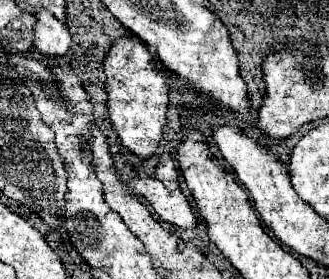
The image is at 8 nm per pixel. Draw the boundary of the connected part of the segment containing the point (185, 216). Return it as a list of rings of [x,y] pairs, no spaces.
[[[146,177],[146,179],[132,179],[128,183],[132,189],[138,191],[138,195],[142,195],[148,205],[152,205],[154,213],[158,215],[158,219],[162,219],[164,223],[172,223],[176,227],[182,229],[196,229],[198,225],[198,217],[192,211],[186,195],[176,189],[176,191],[168,191],[158,179],[154,177]]]

